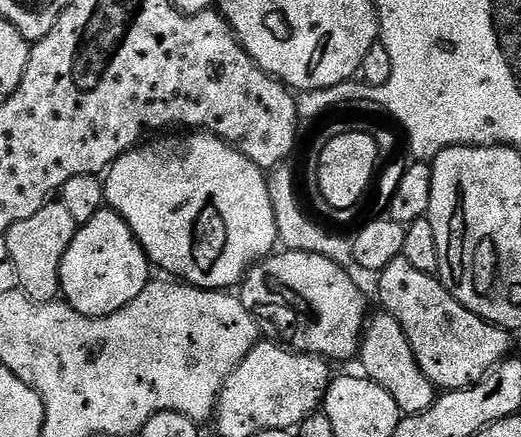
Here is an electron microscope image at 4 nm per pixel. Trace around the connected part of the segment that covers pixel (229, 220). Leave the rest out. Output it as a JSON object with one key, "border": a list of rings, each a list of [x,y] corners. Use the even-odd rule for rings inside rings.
{"border":[[[196,130],[191,134],[176,134],[173,136],[176,136],[173,140],[156,140],[153,144],[148,144],[149,142],[141,143],[139,146],[131,148],[126,154],[119,156],[112,163],[103,177],[104,198],[107,207],[111,211],[117,212],[128,223],[149,261],[155,267],[157,264],[164,271],[161,273],[167,274],[177,281],[193,284],[196,288],[235,289],[243,281],[249,268],[265,259],[278,244],[278,226],[275,225],[274,206],[271,205],[270,190],[268,189],[269,177],[266,175],[265,169],[260,168],[254,162],[250,162],[250,158],[246,158],[246,154],[242,154],[231,144],[227,144],[225,140],[219,140],[217,136],[211,136],[208,132]]]}

